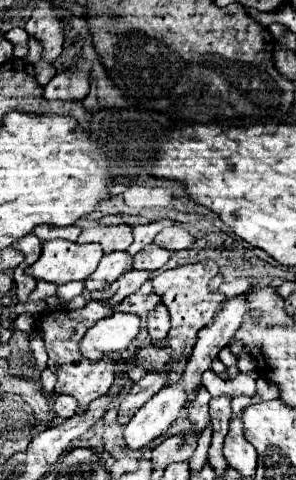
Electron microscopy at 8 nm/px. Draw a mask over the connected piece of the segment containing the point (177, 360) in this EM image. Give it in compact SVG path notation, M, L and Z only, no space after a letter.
M208 260L208 262L198 262L198 264L188 264L182 268L174 268L174 270L162 270L152 278L152 286L154 292L162 298L162 302L166 304L170 316L172 316L172 328L168 332L166 342L162 342L162 346L144 346L136 352L134 360L136 364L144 366L146 370L158 370L158 366L174 366L172 374L182 374L186 360L190 358L190 350L194 348L196 342L196 332L200 328L204 328L206 324L212 322L212 318L216 316L216 312L220 310L222 300L226 300L220 292L210 292L208 290L208 282L218 274L218 266L216 262Z

